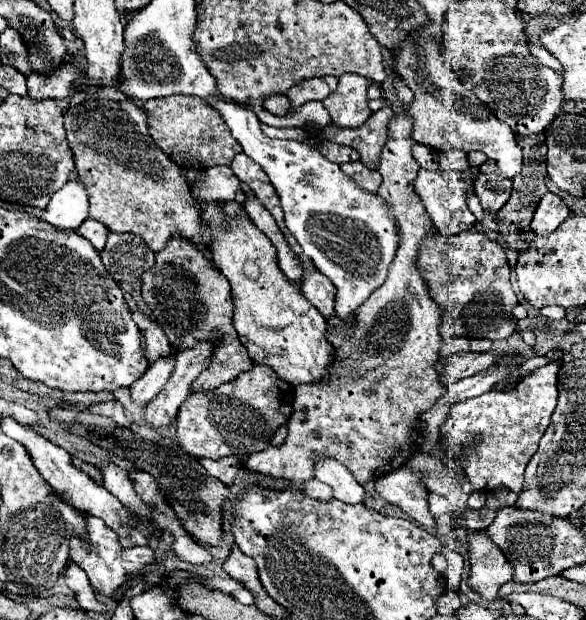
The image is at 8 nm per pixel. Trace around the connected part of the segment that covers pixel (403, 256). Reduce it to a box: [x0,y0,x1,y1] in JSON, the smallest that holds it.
[246,50,448,484]

